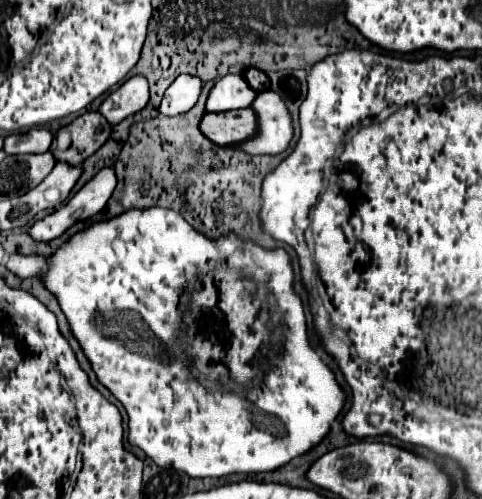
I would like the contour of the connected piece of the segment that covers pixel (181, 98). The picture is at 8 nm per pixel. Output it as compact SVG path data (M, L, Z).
M188 74L178 76L168 86L158 112L162 116L178 116L178 114L188 112L196 104L196 100L200 96L200 88L202 88L200 78L188 76Z

